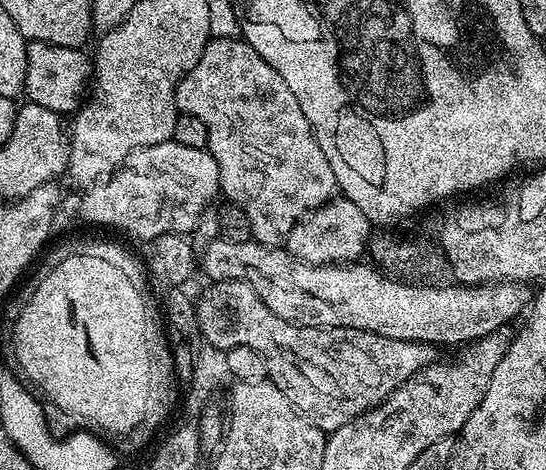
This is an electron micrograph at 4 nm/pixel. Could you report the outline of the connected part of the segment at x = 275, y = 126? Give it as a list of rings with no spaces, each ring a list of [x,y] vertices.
[[[217,37],[208,40],[201,59],[188,73],[182,74],[175,88],[175,108],[179,113],[197,115],[209,131],[206,150],[219,164],[219,187],[222,196],[241,211],[251,224],[251,235],[261,245],[279,247],[287,240],[293,227],[308,213],[336,200],[339,184],[329,159],[311,130],[297,95],[289,91],[289,83],[253,51],[249,42],[239,37]]]

